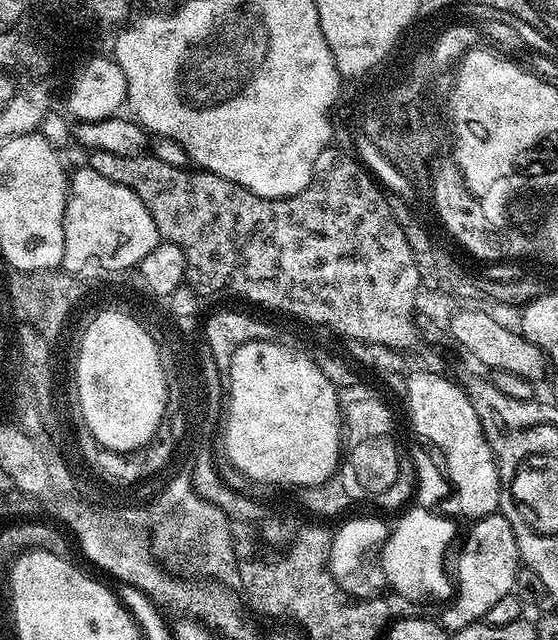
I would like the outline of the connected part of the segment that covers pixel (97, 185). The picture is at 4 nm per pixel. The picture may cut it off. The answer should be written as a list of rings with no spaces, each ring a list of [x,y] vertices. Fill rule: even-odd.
[[[80,165],[75,172],[73,170],[70,172],[63,228],[65,253],[62,270],[68,272],[86,272],[92,263],[93,266],[100,267],[103,273],[109,273],[105,271],[123,273],[127,266],[137,267],[145,257],[145,253],[149,253],[161,242],[157,225],[153,225],[153,217],[149,217],[149,209],[141,205],[141,197],[137,197],[133,189],[125,185],[117,185],[117,181],[109,181],[109,177],[101,177],[101,173],[86,165]]]

